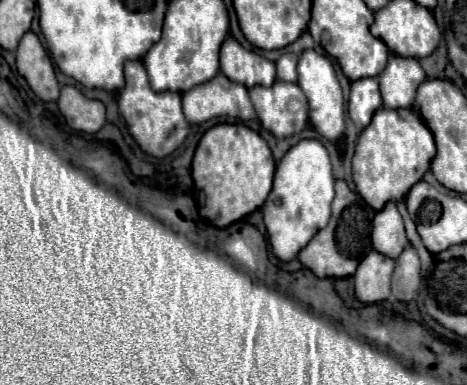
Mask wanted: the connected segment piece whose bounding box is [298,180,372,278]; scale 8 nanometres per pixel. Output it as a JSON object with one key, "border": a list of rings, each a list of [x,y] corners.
{"border":[[[344,180],[336,182],[336,198],[332,202],[332,216],[324,230],[320,230],[306,248],[300,250],[298,260],[312,270],[318,278],[346,278],[352,276],[360,260],[372,250],[370,242],[370,218],[372,212],[368,204],[348,188]]]}

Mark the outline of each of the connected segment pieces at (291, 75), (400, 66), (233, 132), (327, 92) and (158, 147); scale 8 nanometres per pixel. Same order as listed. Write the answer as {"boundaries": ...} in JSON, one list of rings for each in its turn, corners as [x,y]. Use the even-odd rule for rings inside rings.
{"boundaries":[[[[286,52],[278,58],[276,62],[276,70],[278,70],[278,78],[280,80],[292,80],[296,82],[296,60],[298,56],[292,52]]],[[[392,54],[386,70],[378,76],[384,108],[410,108],[416,88],[426,80],[426,74],[416,58]]],[[[244,124],[212,126],[202,136],[192,160],[192,178],[200,196],[200,216],[218,228],[226,228],[258,210],[272,188],[274,166],[272,152],[258,132]]],[[[304,50],[300,54],[300,62],[298,62],[298,84],[308,98],[310,124],[326,140],[330,140],[330,142],[338,140],[344,132],[344,98],[342,98],[342,88],[334,74],[332,62],[326,56],[318,54],[316,50]]],[[[132,60],[126,62],[124,66],[124,74],[126,74],[126,86],[120,90],[118,94],[118,106],[120,106],[120,114],[126,120],[132,138],[138,142],[138,146],[154,156],[154,158],[164,158],[168,154],[172,154],[188,136],[188,122],[184,120],[182,108],[180,108],[180,94],[172,94],[172,92],[154,92],[148,84],[148,76],[144,70],[144,64],[140,60]]]]}

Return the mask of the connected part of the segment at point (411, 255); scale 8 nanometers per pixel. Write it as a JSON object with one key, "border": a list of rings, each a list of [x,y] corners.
{"border":[[[412,246],[396,258],[396,270],[392,276],[392,294],[398,300],[410,302],[420,290],[420,258]]]}

